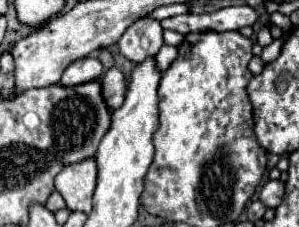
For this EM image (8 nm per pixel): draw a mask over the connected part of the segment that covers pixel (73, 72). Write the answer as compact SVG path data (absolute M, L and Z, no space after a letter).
M89 56L89 58L81 58L81 62L73 62L63 78L61 78L61 86L79 86L79 84L85 84L85 82L91 82L91 80L97 80L101 78L103 74L103 66L97 58Z

